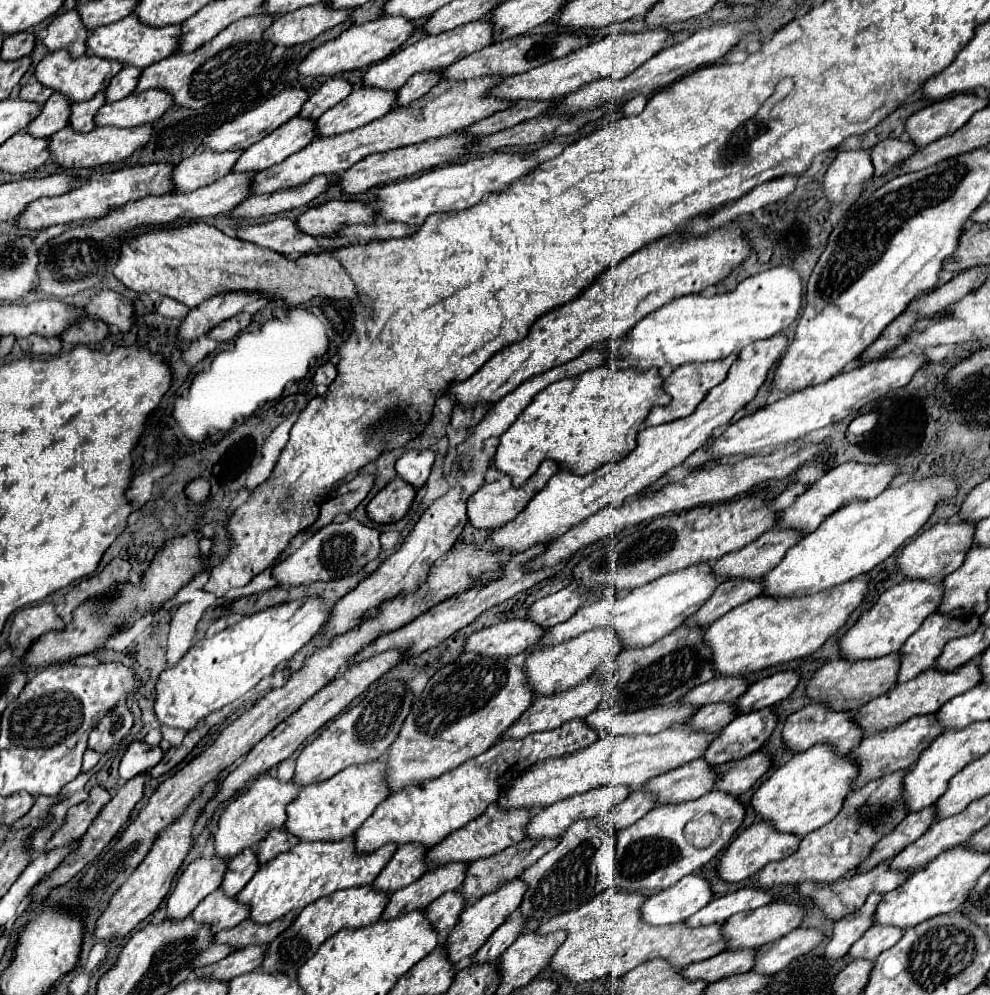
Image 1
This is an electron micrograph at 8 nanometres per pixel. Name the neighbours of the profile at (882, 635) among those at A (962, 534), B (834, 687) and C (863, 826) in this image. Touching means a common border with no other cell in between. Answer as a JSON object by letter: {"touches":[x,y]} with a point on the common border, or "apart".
{"A":{"touches":[924,579]},"B":{"touches":[869,658]},"C":"apart"}

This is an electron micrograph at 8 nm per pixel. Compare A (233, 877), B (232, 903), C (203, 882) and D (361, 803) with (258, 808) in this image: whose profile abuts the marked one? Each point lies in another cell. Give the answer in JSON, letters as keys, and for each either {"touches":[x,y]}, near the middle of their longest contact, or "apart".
{"A":{"touches":[242,851]},"B":"apart","C":{"touches":[222,855]},"D":{"touches":[289,804]}}

